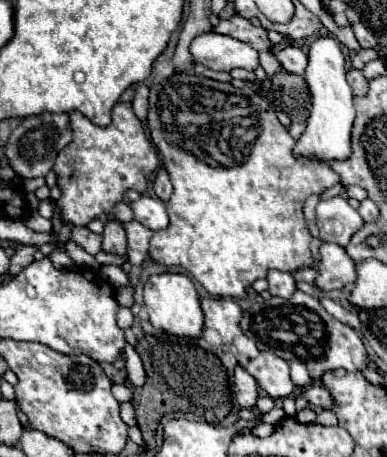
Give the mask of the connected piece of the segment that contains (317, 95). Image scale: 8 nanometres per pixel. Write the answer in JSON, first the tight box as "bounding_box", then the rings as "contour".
{"bounding_box":[295,34,355,162],"contour":[[[327,34],[313,40],[307,54],[307,68],[305,68],[305,82],[311,90],[311,116],[307,120],[307,130],[297,140],[295,154],[297,156],[315,156],[321,162],[323,160],[343,160],[351,154],[351,126],[355,120],[353,110],[353,92],[351,86],[345,80],[347,68],[345,68],[345,56],[341,50],[341,42]]]}

